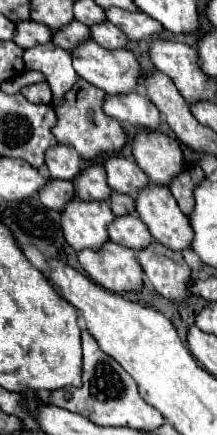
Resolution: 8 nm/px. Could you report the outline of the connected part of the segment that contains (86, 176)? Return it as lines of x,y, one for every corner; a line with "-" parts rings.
93,163
77,179
77,197
83,201
109,201
111,189
103,165

